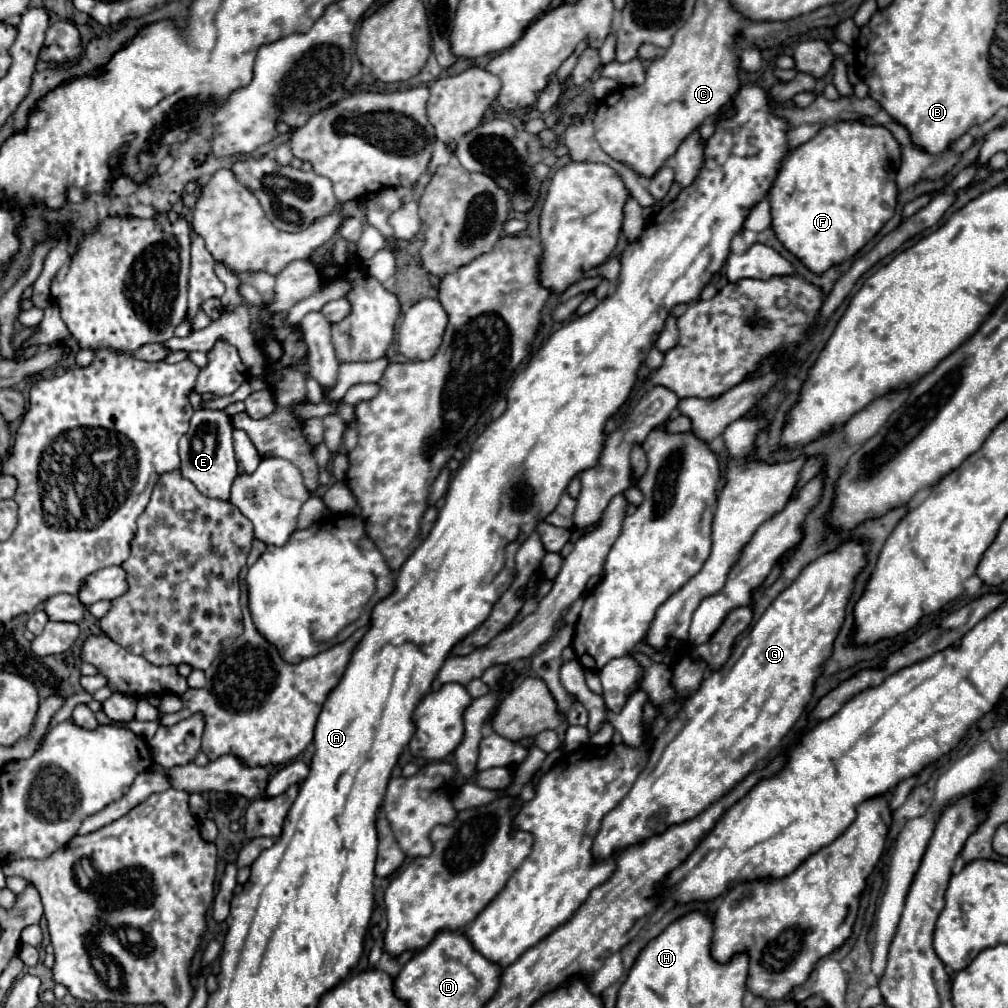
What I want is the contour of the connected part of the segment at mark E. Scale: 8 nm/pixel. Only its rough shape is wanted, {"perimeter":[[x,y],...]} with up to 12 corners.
{"perimeter":[[196,410],[180,438],[182,474],[228,500],[236,458],[222,410]]}

